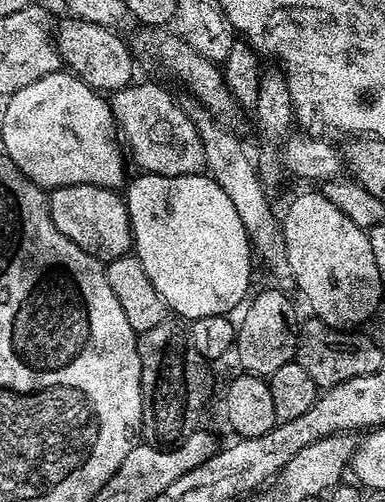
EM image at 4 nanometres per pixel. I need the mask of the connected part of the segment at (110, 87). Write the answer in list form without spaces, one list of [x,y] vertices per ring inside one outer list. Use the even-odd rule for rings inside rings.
[[[65,18],[65,21],[55,28],[55,43],[57,53],[61,55],[62,65],[77,79],[102,94],[112,94],[130,87],[135,80],[133,52],[116,36],[117,34],[114,29],[102,24]]]

